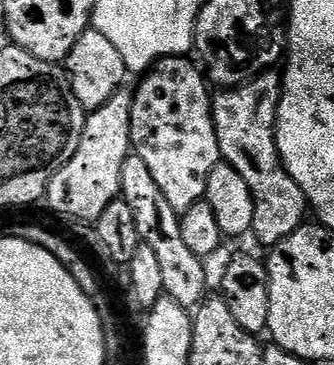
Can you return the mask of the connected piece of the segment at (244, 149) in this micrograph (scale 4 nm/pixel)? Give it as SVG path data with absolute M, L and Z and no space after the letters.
M267 69L239 87L220 90L214 96L211 104L211 111L215 114L215 132L219 141L220 156L233 169L237 169L237 173L241 173L241 177L245 177L245 185L249 185L249 189L253 193L255 208L253 209L253 225L250 234L256 235L267 249L276 247L278 243L285 241L285 237L292 235L298 227L304 226L306 219L303 218L309 215L309 204L305 193L299 188L297 181L293 181L293 177L289 177L277 149L275 122L282 92L283 81L280 72Z

